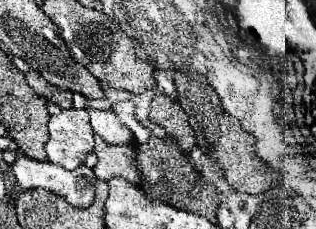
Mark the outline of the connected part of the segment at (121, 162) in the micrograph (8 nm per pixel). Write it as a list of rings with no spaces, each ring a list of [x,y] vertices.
[[[96,136],[96,146],[94,154],[98,158],[98,164],[94,166],[94,174],[100,180],[110,180],[110,178],[124,178],[132,184],[140,184],[140,172],[136,170],[134,164],[134,142],[122,144],[122,146],[108,146],[100,136]]]

